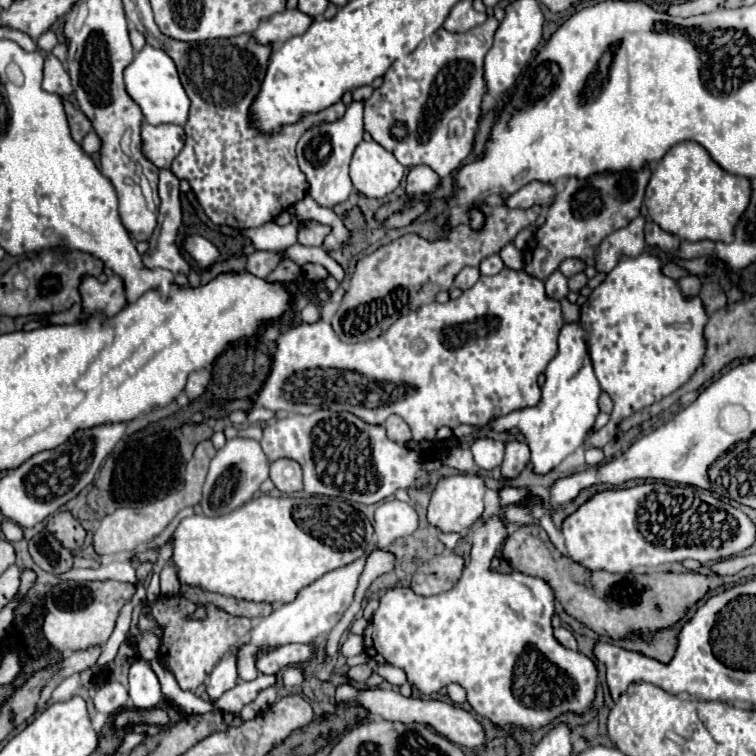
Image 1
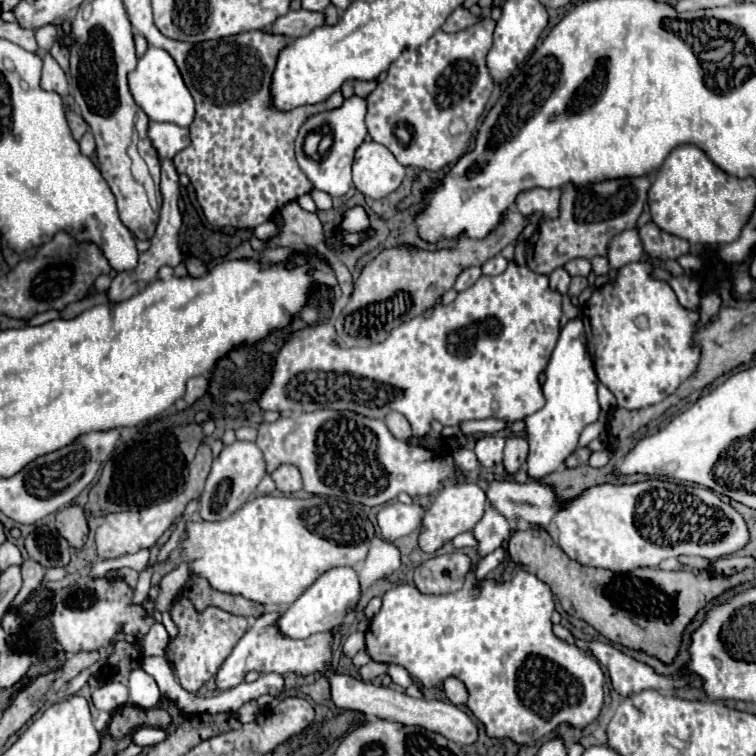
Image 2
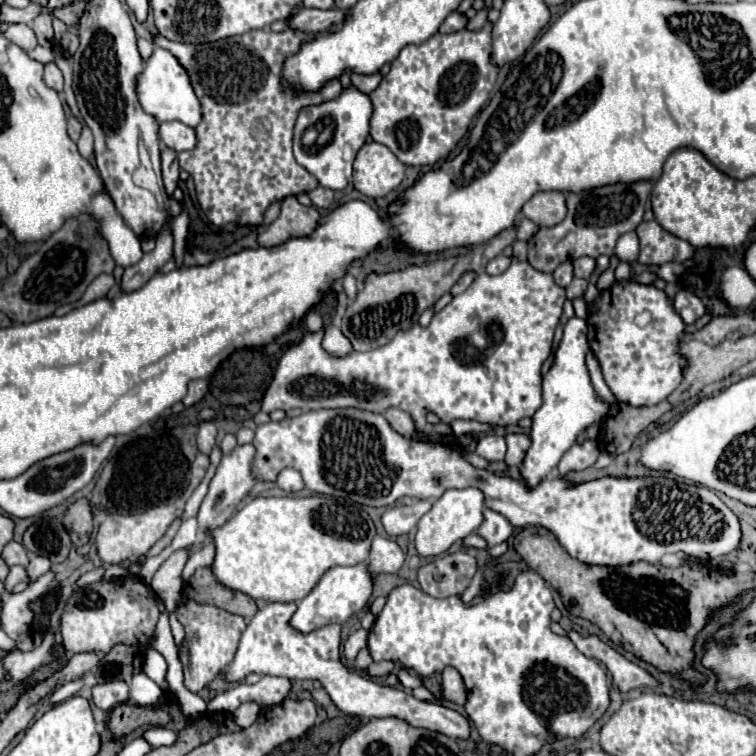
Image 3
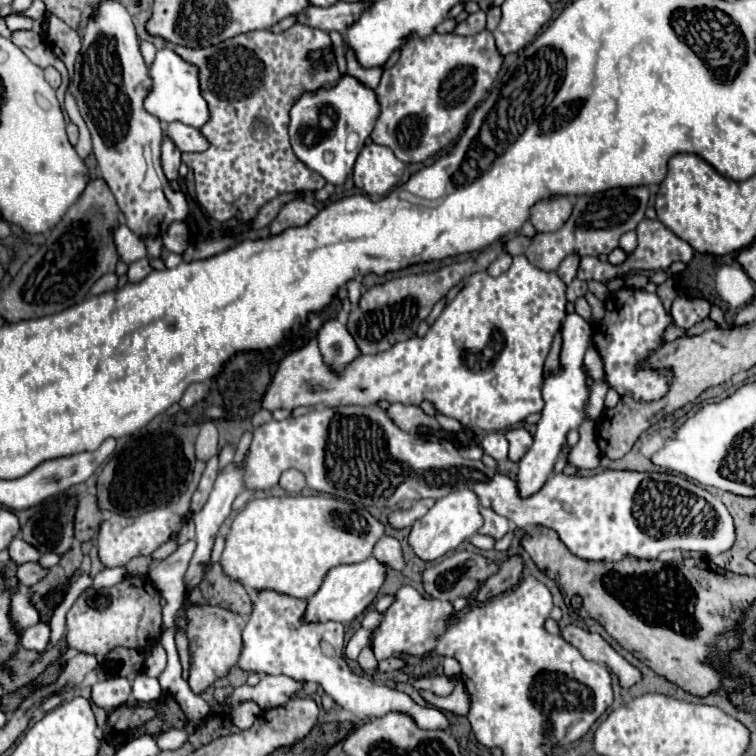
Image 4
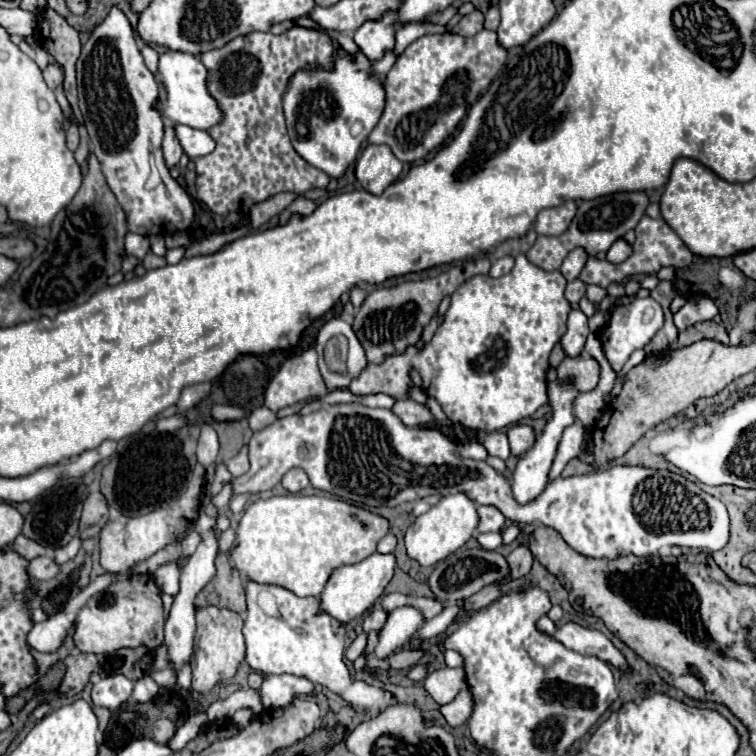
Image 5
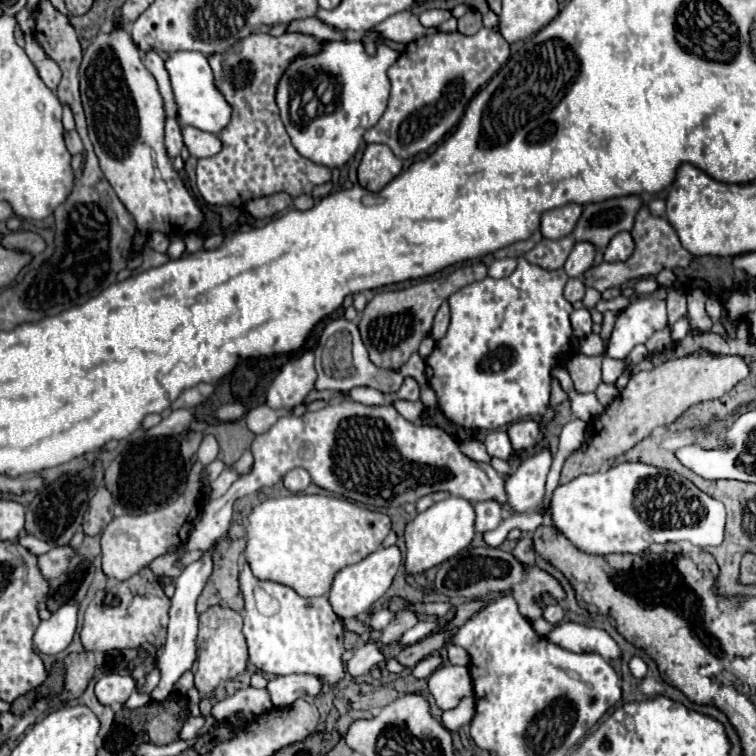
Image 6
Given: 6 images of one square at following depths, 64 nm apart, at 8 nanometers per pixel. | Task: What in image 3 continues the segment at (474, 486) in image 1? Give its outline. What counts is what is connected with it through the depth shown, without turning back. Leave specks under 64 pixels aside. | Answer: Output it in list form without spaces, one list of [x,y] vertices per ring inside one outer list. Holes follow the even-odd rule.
[[[464,488],[464,490],[446,490],[436,502],[434,506],[430,508],[428,514],[424,514],[416,526],[416,534],[414,534],[414,546],[416,546],[416,552],[420,556],[440,556],[444,554],[454,542],[458,540],[464,540],[466,536],[474,534],[480,524],[482,524],[482,506],[484,506],[484,496],[478,488]]]

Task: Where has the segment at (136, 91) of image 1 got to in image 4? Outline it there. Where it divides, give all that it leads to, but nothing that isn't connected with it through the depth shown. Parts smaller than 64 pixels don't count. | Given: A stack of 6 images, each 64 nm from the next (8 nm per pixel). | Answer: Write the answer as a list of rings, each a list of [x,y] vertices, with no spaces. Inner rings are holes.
[[[172,48],[158,50],[156,60],[150,66],[150,78],[152,90],[144,102],[150,114],[158,116],[162,122],[182,122],[194,128],[202,128],[210,120],[208,102],[204,100],[198,84],[198,68],[194,64],[188,64],[188,60],[184,60]]]

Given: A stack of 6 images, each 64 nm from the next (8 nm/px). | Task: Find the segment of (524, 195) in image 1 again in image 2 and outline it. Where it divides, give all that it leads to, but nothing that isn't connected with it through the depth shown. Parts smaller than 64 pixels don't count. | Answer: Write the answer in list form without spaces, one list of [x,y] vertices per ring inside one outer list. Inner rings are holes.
[[[534,188],[530,192],[522,192],[516,198],[516,210],[522,216],[540,216],[540,218],[556,218],[560,214],[560,196],[562,192],[558,188],[554,190],[542,190]]]

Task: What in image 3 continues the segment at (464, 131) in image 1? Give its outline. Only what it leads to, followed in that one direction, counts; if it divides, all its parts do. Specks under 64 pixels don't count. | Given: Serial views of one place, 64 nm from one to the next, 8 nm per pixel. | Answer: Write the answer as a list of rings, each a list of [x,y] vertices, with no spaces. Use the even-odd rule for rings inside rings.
[[[490,22],[476,32],[436,32],[424,44],[408,44],[392,62],[380,86],[370,94],[374,104],[370,136],[388,146],[408,166],[438,164],[468,134],[472,120],[490,98],[496,76]]]

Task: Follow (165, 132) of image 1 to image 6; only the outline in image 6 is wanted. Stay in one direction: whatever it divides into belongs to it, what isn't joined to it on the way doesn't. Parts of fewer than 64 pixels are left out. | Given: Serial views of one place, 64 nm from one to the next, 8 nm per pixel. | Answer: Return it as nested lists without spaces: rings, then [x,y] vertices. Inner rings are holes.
[[[184,126],[182,136],[184,136],[184,144],[188,146],[190,154],[196,158],[216,156],[216,152],[220,152],[220,148],[222,148],[218,136],[202,132],[202,130],[192,128],[192,126]]]

